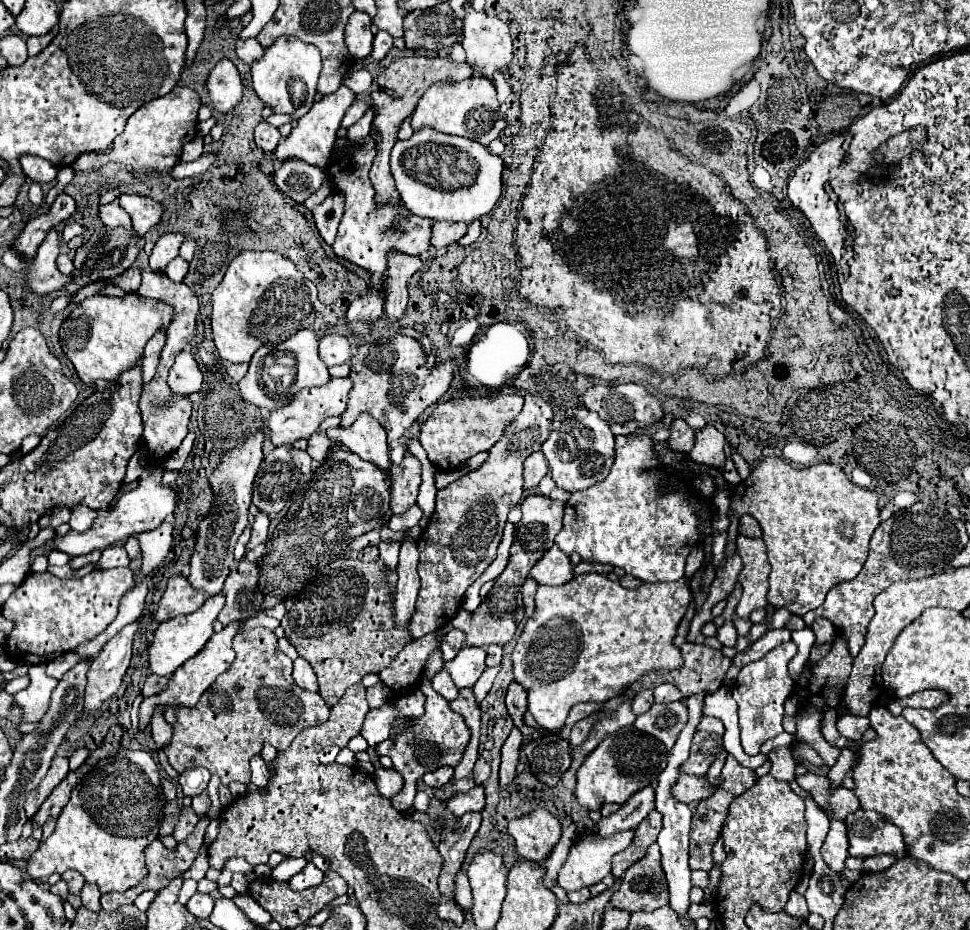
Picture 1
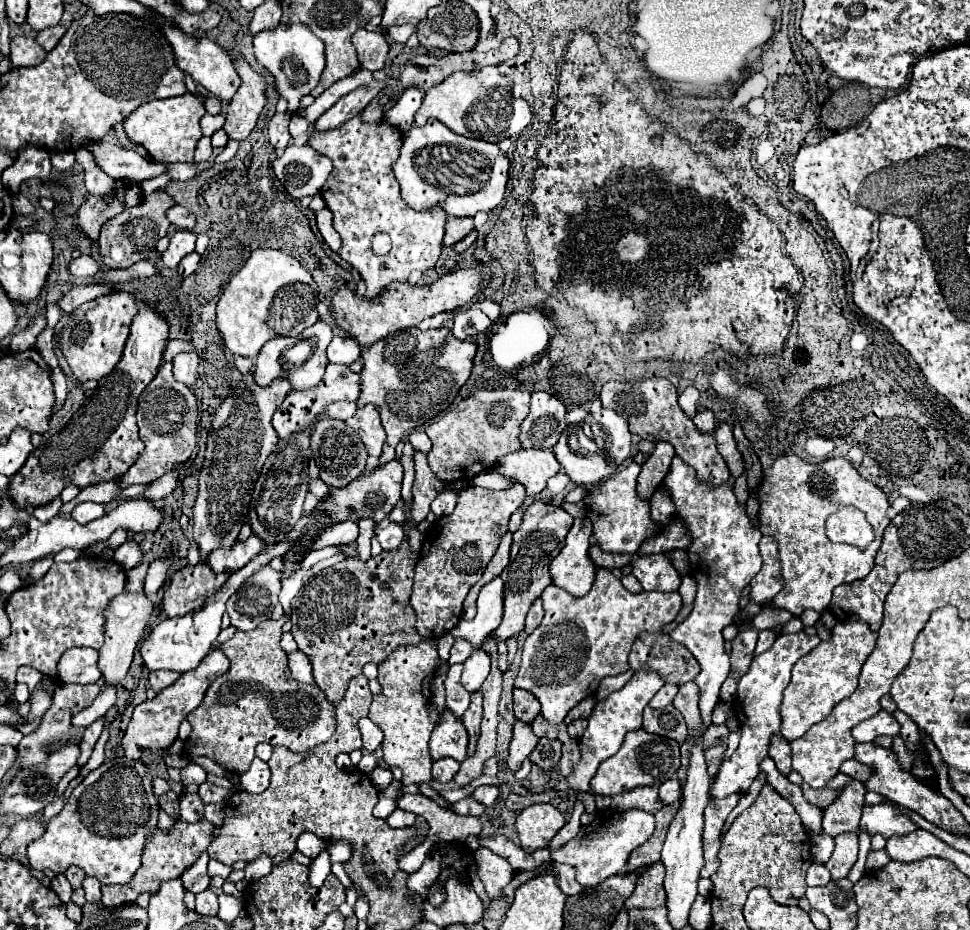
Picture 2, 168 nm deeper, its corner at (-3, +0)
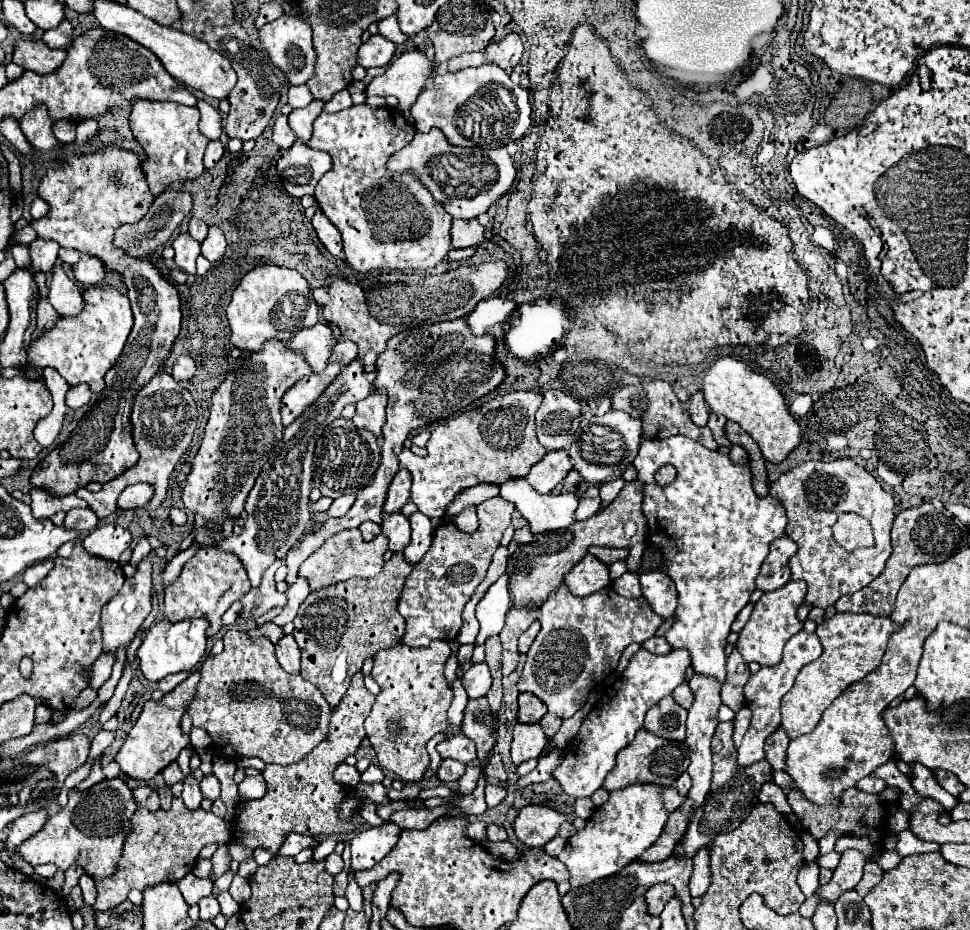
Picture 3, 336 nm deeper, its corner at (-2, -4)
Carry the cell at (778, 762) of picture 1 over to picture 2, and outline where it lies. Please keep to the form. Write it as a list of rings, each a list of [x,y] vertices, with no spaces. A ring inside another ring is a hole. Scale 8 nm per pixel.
[[[776,733],[772,737],[772,741],[770,741],[770,757],[772,757],[772,761],[776,763],[776,767],[778,767],[778,771],[782,775],[788,775],[792,771],[790,745],[788,745],[788,741],[780,733]]]

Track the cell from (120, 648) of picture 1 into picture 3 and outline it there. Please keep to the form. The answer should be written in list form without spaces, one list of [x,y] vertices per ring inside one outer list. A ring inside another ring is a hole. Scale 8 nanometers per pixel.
[[[143,559],[137,565],[137,573],[133,579],[127,579],[121,591],[103,607],[101,611],[101,637],[103,637],[103,653],[111,653],[117,657],[119,647],[129,643],[145,617],[151,613],[151,561]]]

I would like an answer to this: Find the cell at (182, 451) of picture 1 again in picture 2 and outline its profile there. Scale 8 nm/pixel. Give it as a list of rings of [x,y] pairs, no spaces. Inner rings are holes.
[[[176,469],[176,471],[166,473],[164,477],[156,479],[154,483],[150,483],[150,485],[146,487],[146,491],[142,493],[142,499],[158,501],[158,499],[162,499],[162,497],[170,495],[170,493],[174,491],[174,487],[176,487],[176,479],[178,479],[178,469]]]

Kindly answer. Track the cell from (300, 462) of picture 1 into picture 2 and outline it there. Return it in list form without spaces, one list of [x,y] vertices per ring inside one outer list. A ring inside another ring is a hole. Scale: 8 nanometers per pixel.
[[[312,479],[312,481],[310,481],[310,493],[312,493],[312,495],[316,495],[316,497],[318,497],[318,501],[324,501],[324,499],[328,497],[328,491],[330,491],[330,489],[328,489],[328,485],[326,485],[326,483],[322,483],[320,479]]]

